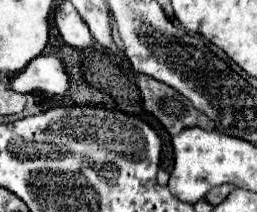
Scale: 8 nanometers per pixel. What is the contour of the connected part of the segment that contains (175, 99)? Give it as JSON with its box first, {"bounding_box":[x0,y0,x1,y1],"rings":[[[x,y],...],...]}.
{"bounding_box":[137,74,215,136],"rings":[[[145,74],[137,78],[137,86],[143,96],[143,106],[147,112],[151,112],[171,136],[179,134],[185,128],[199,126],[203,130],[213,130],[215,122],[209,120],[203,112],[193,108],[189,100],[185,100],[177,90],[171,86],[153,80]]]}

